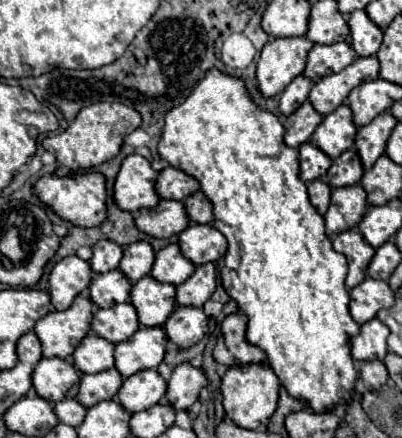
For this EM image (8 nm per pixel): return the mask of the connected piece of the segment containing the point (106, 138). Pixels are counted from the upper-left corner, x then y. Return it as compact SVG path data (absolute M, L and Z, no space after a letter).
M92 103L84 109L80 109L76 121L62 133L46 137L42 141L42 147L52 153L60 165L70 167L72 171L90 169L96 165L102 165L104 161L110 161L118 155L122 141L128 133L138 129L142 123L140 113L134 107L122 105L122 103Z

